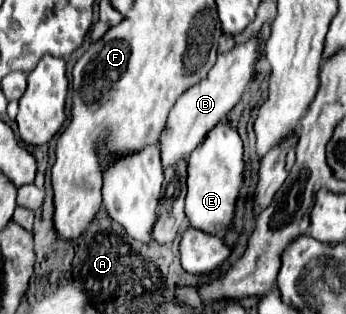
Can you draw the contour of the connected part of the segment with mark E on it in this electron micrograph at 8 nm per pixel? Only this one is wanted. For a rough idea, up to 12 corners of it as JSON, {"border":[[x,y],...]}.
{"border":[[218,122],[188,158],[186,216],[222,234],[242,186],[242,140]]}

